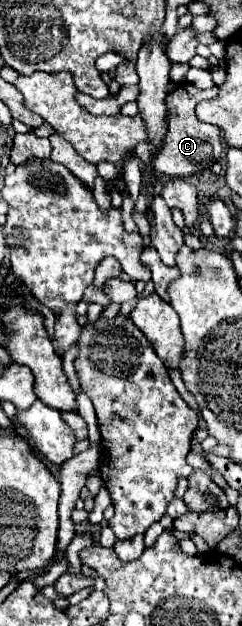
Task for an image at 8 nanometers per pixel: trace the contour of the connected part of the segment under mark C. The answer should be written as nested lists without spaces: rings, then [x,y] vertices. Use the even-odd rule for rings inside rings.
[[[182,82],[178,84],[166,98],[168,104],[168,120],[166,120],[166,136],[162,140],[162,146],[154,152],[152,142],[140,142],[134,148],[134,154],[140,158],[142,164],[152,166],[156,172],[172,176],[172,178],[186,178],[192,176],[200,170],[212,168],[214,162],[220,160],[222,150],[224,150],[224,142],[220,138],[220,128],[212,126],[212,124],[204,124],[196,118],[196,104],[202,100],[212,100],[218,96],[218,88],[210,88],[210,90],[200,90],[190,82]]]

